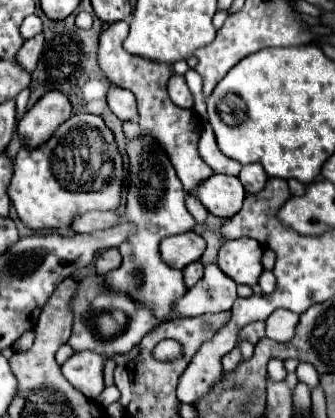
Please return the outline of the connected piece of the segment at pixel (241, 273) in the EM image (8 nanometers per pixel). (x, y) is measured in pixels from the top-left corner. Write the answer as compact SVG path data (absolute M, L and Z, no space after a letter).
M253 238L227 240L217 256L217 266L237 284L255 286L263 266L261 266L261 244Z

